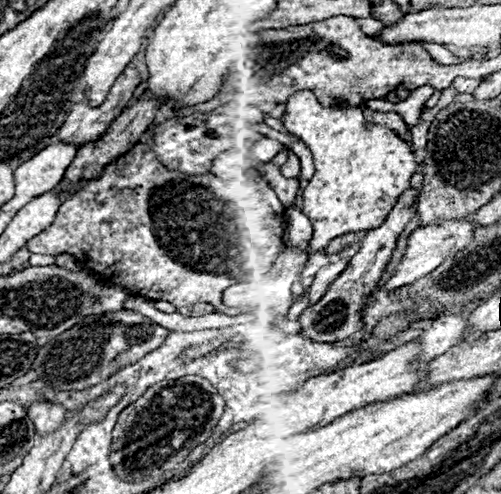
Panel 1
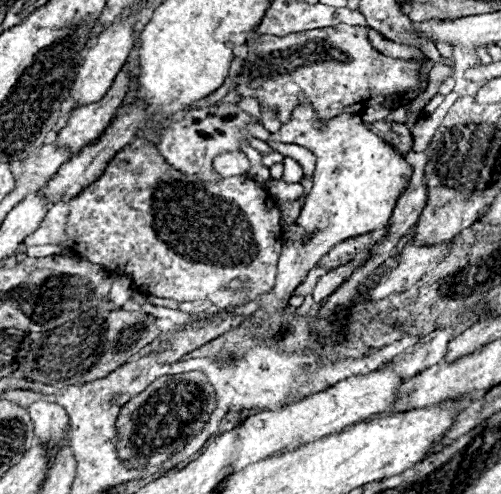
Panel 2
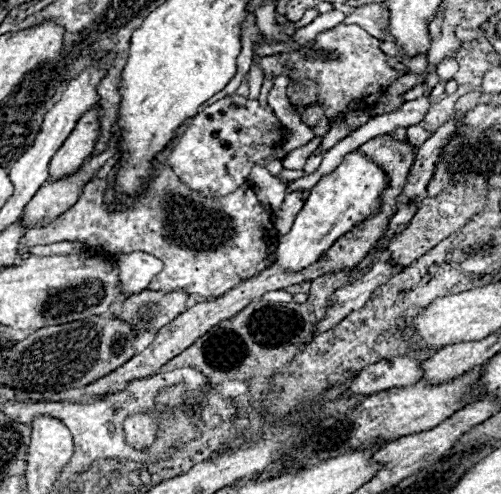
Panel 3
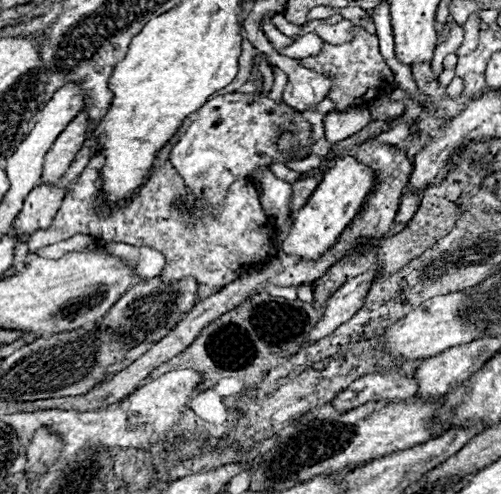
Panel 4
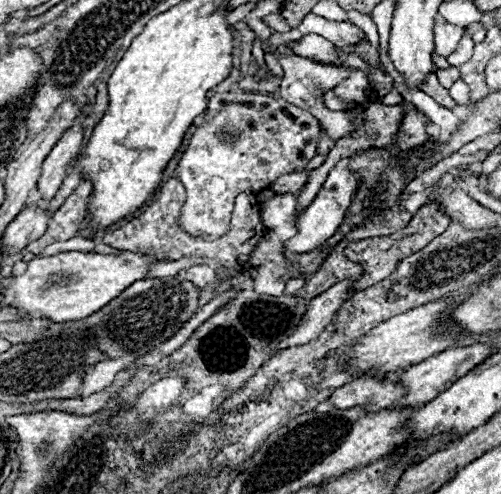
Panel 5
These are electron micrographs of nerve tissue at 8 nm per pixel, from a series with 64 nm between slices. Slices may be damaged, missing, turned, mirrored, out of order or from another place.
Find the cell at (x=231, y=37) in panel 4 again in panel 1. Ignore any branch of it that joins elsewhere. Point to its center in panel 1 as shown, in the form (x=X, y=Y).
(x=223, y=15)

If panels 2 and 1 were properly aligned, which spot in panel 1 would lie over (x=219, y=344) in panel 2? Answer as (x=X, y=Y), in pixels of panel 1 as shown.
(x=220, y=351)

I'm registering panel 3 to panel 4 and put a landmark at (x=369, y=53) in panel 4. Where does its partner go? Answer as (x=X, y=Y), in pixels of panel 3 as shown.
(x=368, y=55)

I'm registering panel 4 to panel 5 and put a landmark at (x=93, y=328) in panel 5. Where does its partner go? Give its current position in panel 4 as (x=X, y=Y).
(x=96, y=333)

